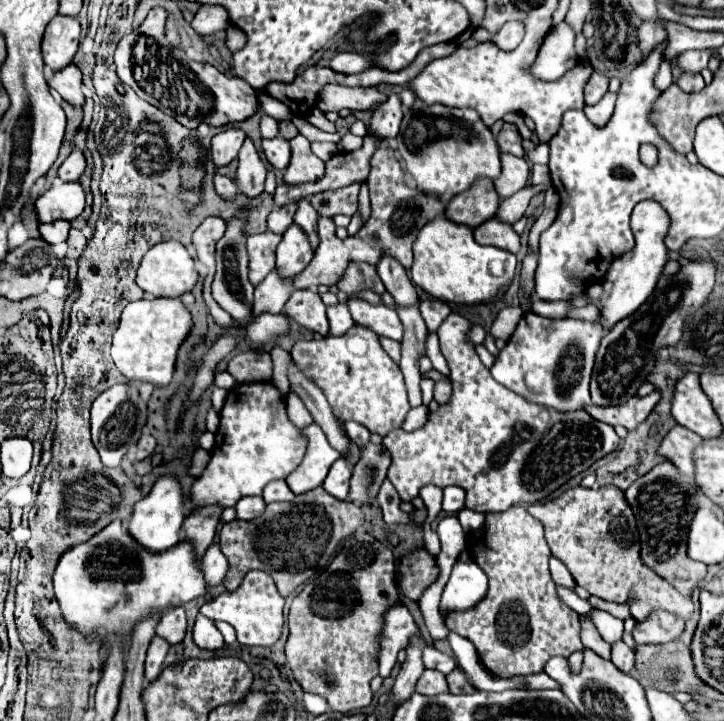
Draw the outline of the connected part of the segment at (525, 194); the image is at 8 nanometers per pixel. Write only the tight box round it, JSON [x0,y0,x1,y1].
[496,184,550,224]

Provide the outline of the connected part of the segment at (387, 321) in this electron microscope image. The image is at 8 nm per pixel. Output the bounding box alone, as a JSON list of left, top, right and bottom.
[348,300,404,340]

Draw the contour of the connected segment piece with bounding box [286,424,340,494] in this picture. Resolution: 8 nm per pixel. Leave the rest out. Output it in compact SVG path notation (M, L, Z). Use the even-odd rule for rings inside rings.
M310 424L302 430L302 436L306 436L306 454L300 466L286 478L290 490L294 494L304 494L312 488L318 488L330 466L340 458L340 454L328 444L324 432L320 426Z

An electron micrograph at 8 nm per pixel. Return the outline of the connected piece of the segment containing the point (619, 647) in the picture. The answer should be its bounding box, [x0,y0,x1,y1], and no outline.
[612,642,634,672]

